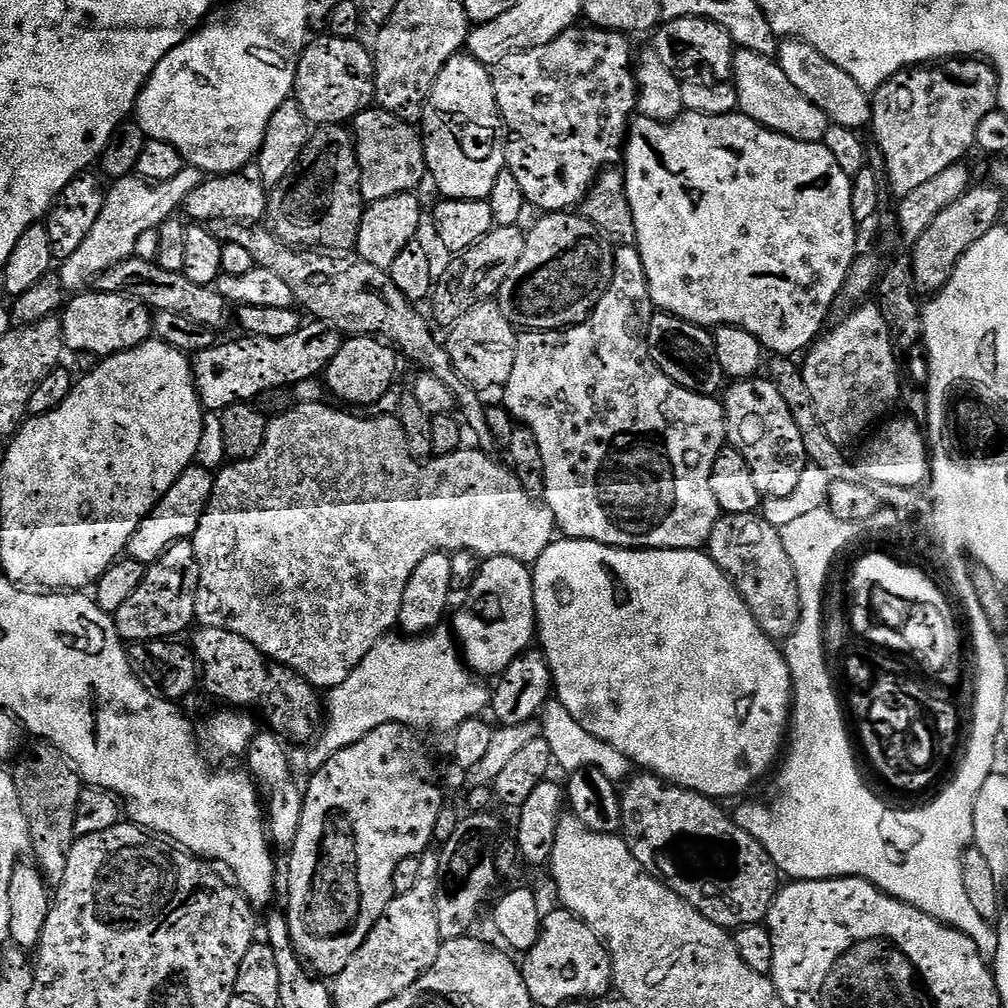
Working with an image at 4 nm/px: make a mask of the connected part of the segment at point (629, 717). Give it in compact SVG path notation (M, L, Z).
M557 538L536 559L531 573L536 599L538 644L540 640L539 647L553 673L554 692L557 697L560 695L559 707L570 710L574 719L583 728L590 730L590 734L622 750L622 754L629 756L637 769L647 770L670 784L713 798L742 795L775 766L776 759L780 756L780 747L783 744L785 747L790 717L794 712L792 674L781 645L762 630L748 604L741 598L735 583L712 561L707 551L691 548L611 548L593 540Z

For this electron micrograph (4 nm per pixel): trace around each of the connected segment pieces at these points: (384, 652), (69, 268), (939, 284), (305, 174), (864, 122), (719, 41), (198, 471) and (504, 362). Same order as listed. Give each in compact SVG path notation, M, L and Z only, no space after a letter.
M437 630L429 632L422 636L415 638L405 638L400 634L389 634L384 639L379 640L374 646L374 650L370 650L370 654L366 654L366 658L362 658L362 662L354 670L354 674L350 674L350 678L346 678L346 682L342 682L342 686L331 689L326 696L326 724L328 720L328 726L323 727L322 733L319 735L316 749L313 750L312 756L316 759L316 762L323 762L328 760L334 754L338 754L338 750L346 750L346 746L354 746L354 742L358 742L362 738L366 738L372 730L378 730L378 726L386 726L387 724L407 724L417 730L425 730L424 728L448 728L448 730L454 730L462 722L467 720L475 720L481 715L480 712L483 708L487 709L490 704L490 688L487 688L484 683L481 682L470 671L467 663L462 659L462 653L458 647L457 641L454 639L451 631L444 632L445 630Z
M185 166L182 174L170 178L170 182L150 184L135 174L111 181L104 193L102 214L98 214L98 222L94 222L82 246L78 246L78 250L74 250L74 254L70 254L70 258L59 265L58 275L65 293L79 294L85 291L96 277L110 270L110 266L129 259L135 253L136 239L146 230L159 228L162 222L173 219L183 209L186 194L190 194L190 190L197 188L205 179L205 173Z
M973 186L968 192L958 198L958 202L950 202L934 222L930 222L930 227L926 229L926 234L922 238L914 241L913 252L910 252L916 287L921 293L935 294L940 292L950 282L950 278L956 269L956 263L978 242L1001 223L1000 211L1004 208L1005 193L999 188L985 186Z
M325 124L317 127L315 131L309 135L306 146L302 150L302 154L298 158L294 170L290 170L290 174L286 174L286 178L282 178L282 182L278 182L278 186L271 189L268 198L266 226L283 244L290 244L301 250L327 250L337 254L348 254L355 249L356 243L358 242L358 230L362 226L365 207L366 202L362 198L362 170L358 166L358 154L356 153L356 141L353 133L343 124Z
M785 39L778 48L778 63L782 74L786 74L791 84L798 86L798 90L802 90L802 94L806 94L806 98L810 98L810 102L818 106L818 110L822 110L832 124L857 130L867 129L871 125L872 101L869 93L864 92L862 86L846 74L846 70L838 70L830 58L822 58L814 46L805 40Z
M687 16L677 20L664 20L655 29L651 37L651 47L658 58L668 69L681 78L692 78L697 75L696 67L701 64L708 72L713 72L715 79L720 82L732 80L732 63L737 54L737 47L732 43L730 34L722 26L712 20L703 20L697 16Z
M193 466L176 481L170 490L154 506L154 510L138 526L138 530L130 538L126 552L131 559L139 564L149 565L162 558L162 554L179 540L191 540L192 535L198 530L202 522L202 514L212 497L213 473L209 469Z
M499 303L476 304L470 314L451 325L449 332L452 333L446 339L448 357L452 360L454 370L458 370L458 374L467 384L477 390L499 389L507 384L510 370L514 370L518 332L508 321L506 314L502 314Z

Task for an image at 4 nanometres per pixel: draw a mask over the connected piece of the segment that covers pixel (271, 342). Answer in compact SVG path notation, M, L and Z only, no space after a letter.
M242 304L238 312L241 330L256 336L253 340L232 340L229 344L217 342L213 348L191 357L200 405L212 414L219 414L235 404L255 401L255 396L263 392L272 392L287 384L300 384L319 372L321 375L334 354L338 354L342 343L341 332L330 324L308 322L312 324L300 328L301 313L295 307Z

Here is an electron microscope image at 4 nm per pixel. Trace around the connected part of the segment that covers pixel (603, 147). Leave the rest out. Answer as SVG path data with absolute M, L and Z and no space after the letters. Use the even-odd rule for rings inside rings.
M573 26L568 28L554 42L546 42L546 46L531 48L525 52L515 52L502 62L498 62L491 69L492 85L496 101L500 107L500 119L506 129L506 168L518 178L518 186L522 186L522 194L529 205L541 208L541 213L567 212L583 205L584 196L592 188L592 183L597 176L606 168L619 165L621 163L624 146L628 139L628 129L638 112L638 97L636 94L636 74L634 71L634 56L632 60L632 48L628 45L629 37L622 32L606 32L603 28L593 28L591 26Z

